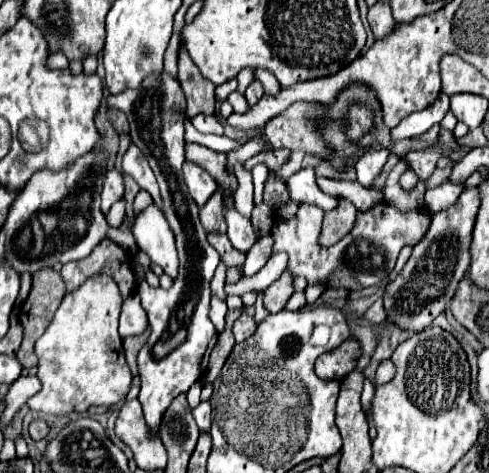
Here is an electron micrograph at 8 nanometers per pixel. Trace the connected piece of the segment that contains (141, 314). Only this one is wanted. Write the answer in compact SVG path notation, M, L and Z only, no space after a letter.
M132 294L124 300L122 314L120 314L120 336L138 336L148 328L146 310L142 310L138 294Z

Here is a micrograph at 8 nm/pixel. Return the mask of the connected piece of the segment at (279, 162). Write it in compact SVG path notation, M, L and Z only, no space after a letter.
M280 148L280 150L262 150L260 154L248 159L244 162L244 168L248 171L252 171L253 167L260 162L264 162L270 170L280 170L290 158L290 150L288 148Z

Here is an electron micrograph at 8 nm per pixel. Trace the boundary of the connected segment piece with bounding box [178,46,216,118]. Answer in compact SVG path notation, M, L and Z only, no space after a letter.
M180 46L178 54L178 80L186 94L188 108L186 116L192 118L196 114L214 114L214 84L206 78L202 78L200 70L194 68L192 58L186 54L186 46Z

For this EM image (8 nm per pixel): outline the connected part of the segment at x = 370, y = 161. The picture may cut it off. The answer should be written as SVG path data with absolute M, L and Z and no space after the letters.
M380 148L376 152L366 152L358 164L356 164L356 172L358 172L358 182L362 186L372 186L372 182L380 176L384 164L388 162L390 150L388 148Z

